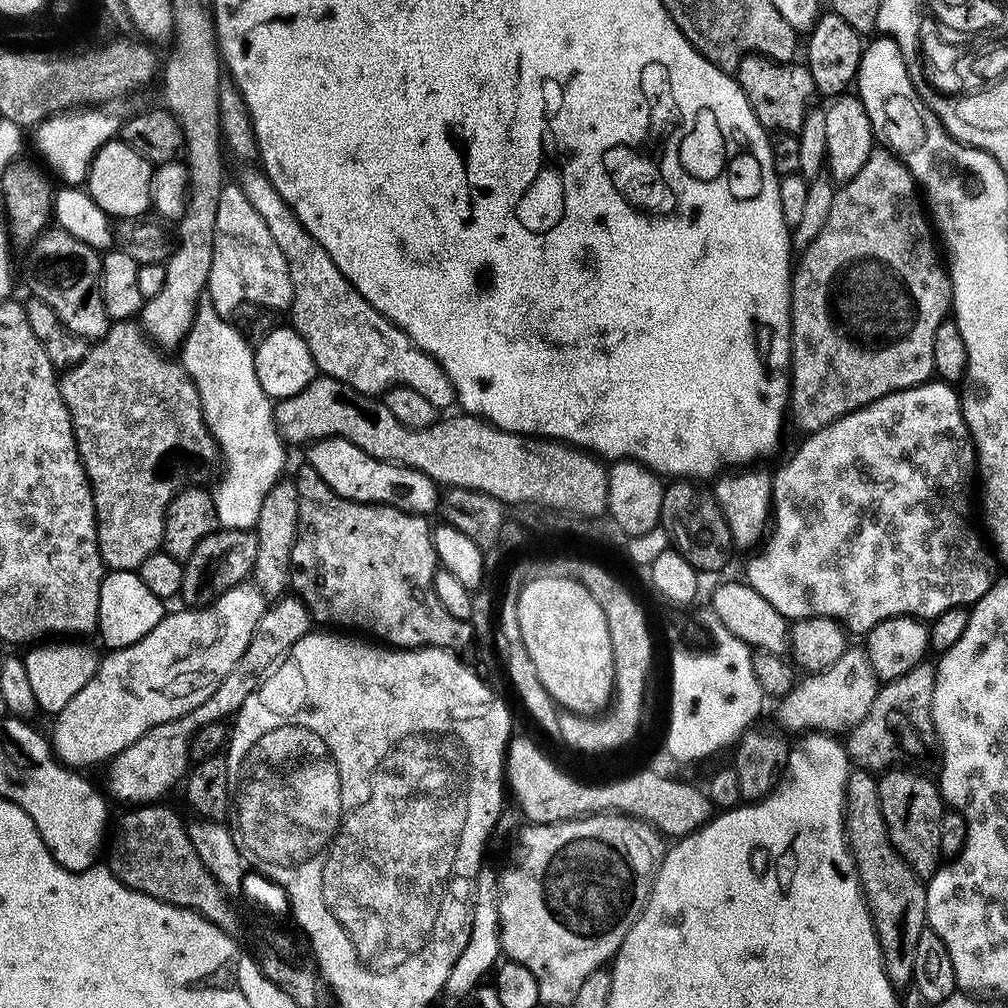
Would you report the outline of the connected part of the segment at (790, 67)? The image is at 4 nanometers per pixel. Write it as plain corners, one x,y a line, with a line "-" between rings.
753,54
741,62
734,73
734,79
746,94
746,102
750,102
750,110
754,110
758,122
772,134
799,133
802,122
813,107
812,96
817,95
807,67
800,62
777,64
775,60

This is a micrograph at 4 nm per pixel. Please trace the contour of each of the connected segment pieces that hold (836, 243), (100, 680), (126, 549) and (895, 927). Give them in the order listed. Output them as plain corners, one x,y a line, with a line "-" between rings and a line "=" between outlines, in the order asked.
873,147
870,158
866,158
866,166
850,178
850,182
839,185
835,189
833,205
827,215
826,224
821,232
807,248
799,253
798,263
792,274
792,362
790,365
790,420
801,428
801,433
811,434
822,430
826,425
858,410
865,408
870,402
882,398
886,394
894,394
898,390
913,388
919,384
927,384
933,379
934,366
934,334
938,334
938,326
949,319
952,307
952,282
948,278
948,269
942,259
929,213
922,203
922,193
910,170
891,150
=
245,582
226,590
212,604
202,608
185,607
185,612
169,611
138,642
125,648
109,651
108,657
101,659
96,665
96,673
91,680
85,680
80,688
71,693
66,706
55,713
56,725
50,731
52,751
61,764
73,770
88,770
91,764
103,765
117,756
130,742
138,742
146,730
158,726
162,722
170,722
170,718
178,718
198,702
206,702
214,690
234,670
234,662
242,658
246,646
252,641
254,626
258,626
258,618
262,618
266,607
266,598
260,589
251,582
=
118,320
109,327
108,333
100,340
95,341
89,347
86,358
78,362
74,367
67,369
59,377
60,393
68,413
72,419
72,430
76,435
76,448
80,451
80,460
84,464
84,470
88,475
88,483
92,486
92,497
96,507
96,529
98,530
98,550
104,559
105,569
114,572
136,572
150,558
150,554
161,551
164,543
164,527
166,526
166,514
173,498
180,493
183,488
189,486
204,486
209,482
212,471
216,464
221,463
222,457
220,447
216,444
216,439
210,434
210,430
204,421
202,414
202,402
198,398
198,390
194,382
188,376
188,371
183,363
172,360
164,360
165,353
150,339
147,332
139,323
132,320
=
853,767
848,774
844,791
844,834
860,875
860,886
864,890
864,901
868,903
868,913
872,915
872,925
876,928
888,981
897,990
907,989
912,982
914,950
918,950
918,938
928,922
928,889
925,881
916,876
894,850
882,818
877,777
864,768

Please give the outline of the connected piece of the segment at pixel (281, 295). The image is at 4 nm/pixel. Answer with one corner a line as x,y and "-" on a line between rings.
236,182
225,183
218,198
218,218
214,218
214,262
210,262
206,296
212,301
214,310
218,310
218,314
225,318
231,317
232,311
233,315
245,304
258,304
261,308
273,310
288,310
292,307
292,283
286,258
282,258
282,250
278,250
266,222
262,222
258,210
250,206
246,194
242,194
240,185

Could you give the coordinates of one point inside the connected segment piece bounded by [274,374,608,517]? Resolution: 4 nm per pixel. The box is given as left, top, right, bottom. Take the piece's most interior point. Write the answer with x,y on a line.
465,451

